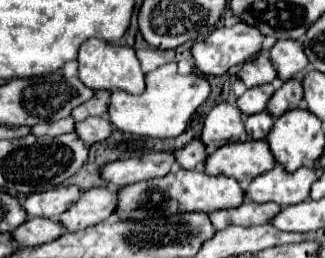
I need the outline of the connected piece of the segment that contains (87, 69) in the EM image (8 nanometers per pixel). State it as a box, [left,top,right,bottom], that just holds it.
[78,39,144,95]

